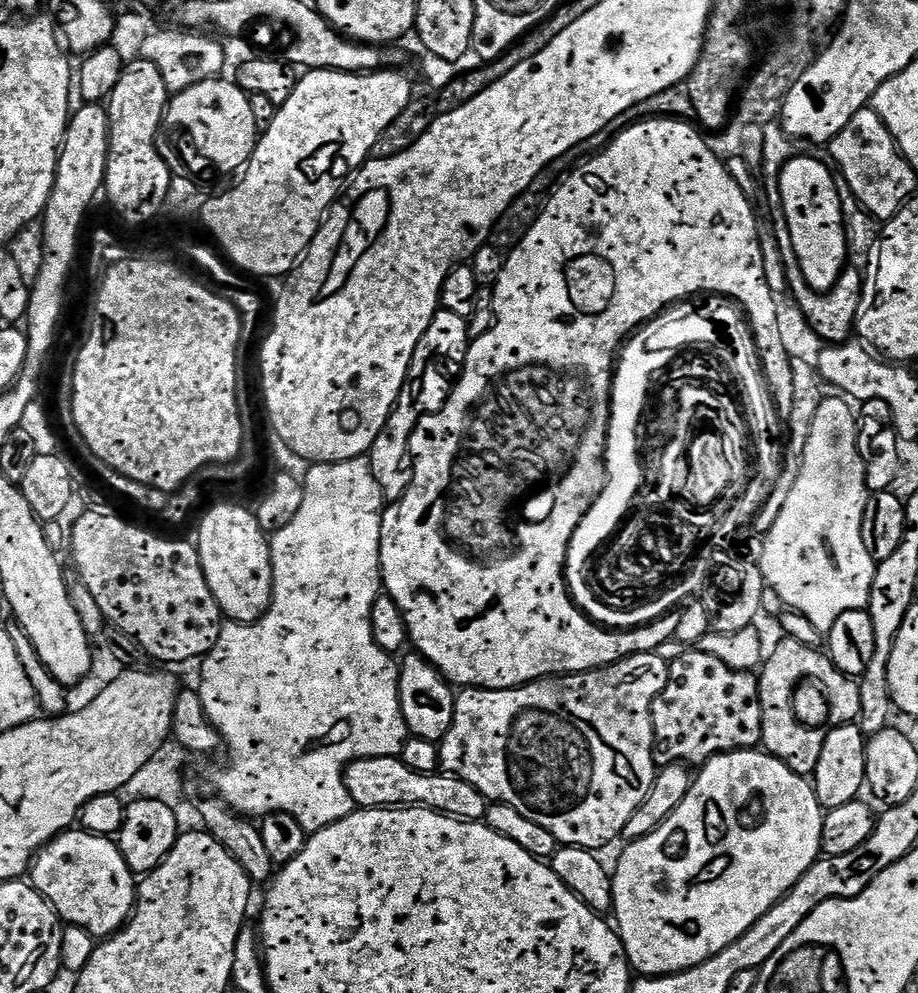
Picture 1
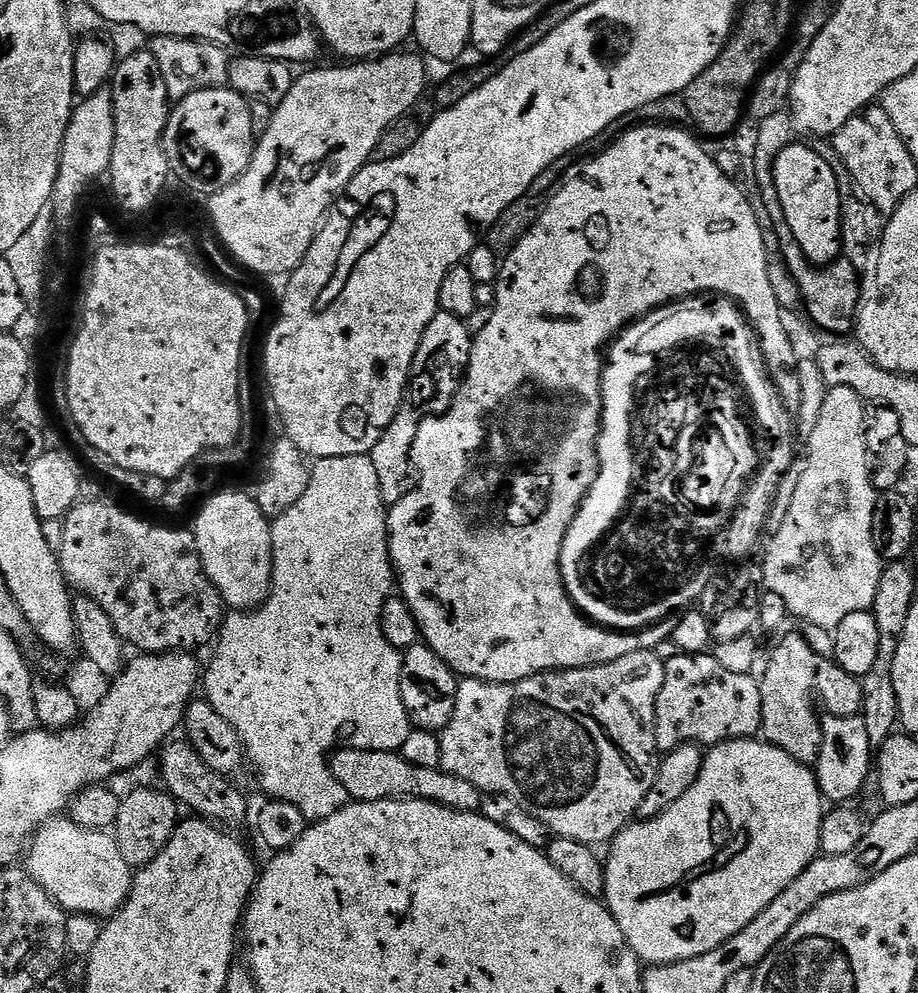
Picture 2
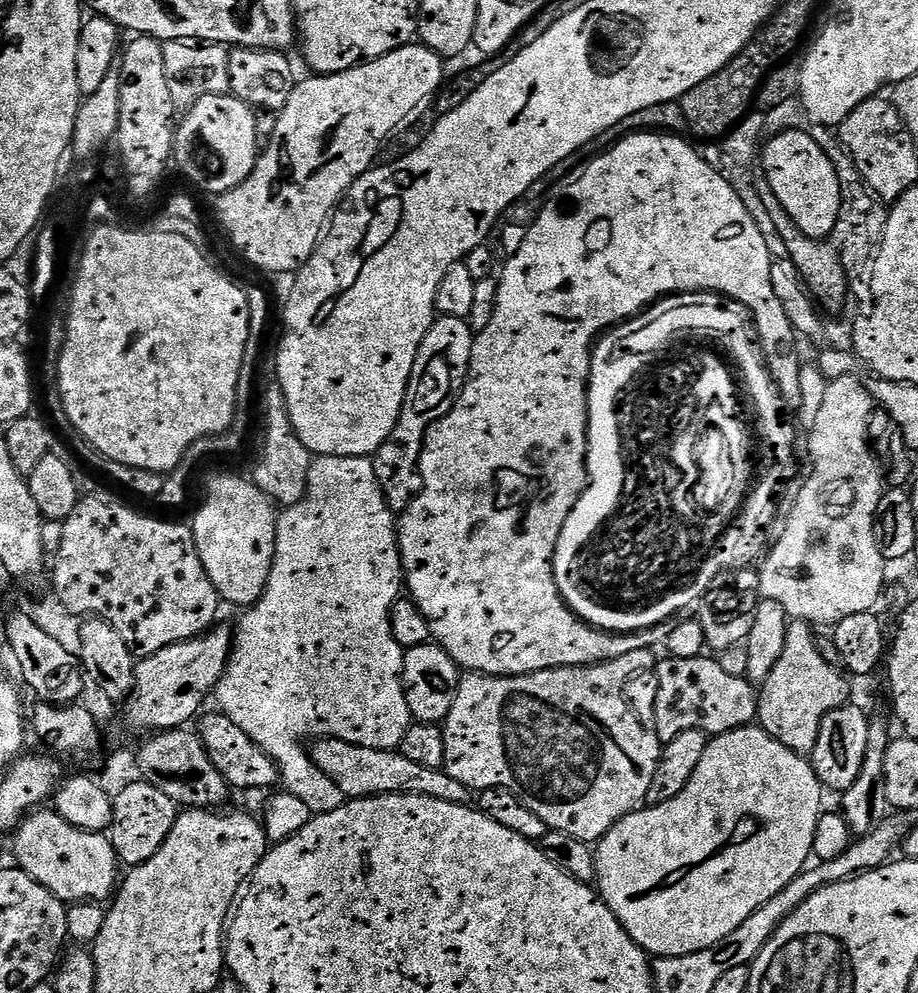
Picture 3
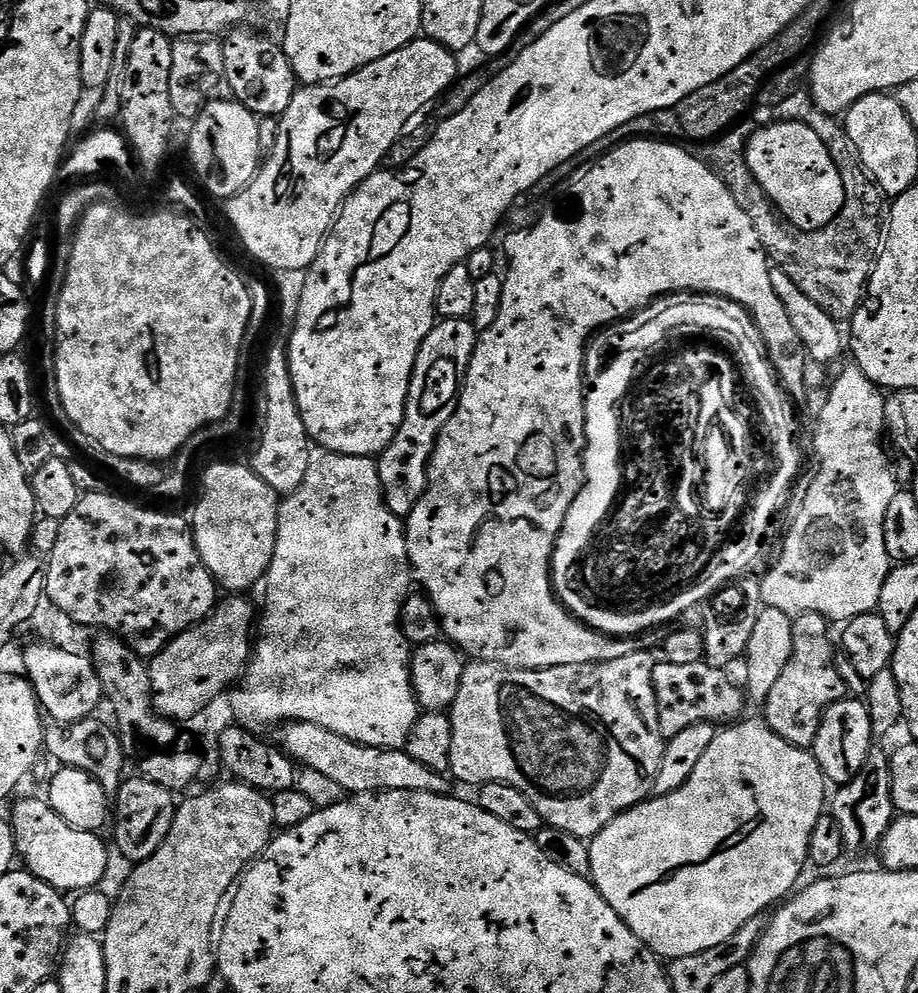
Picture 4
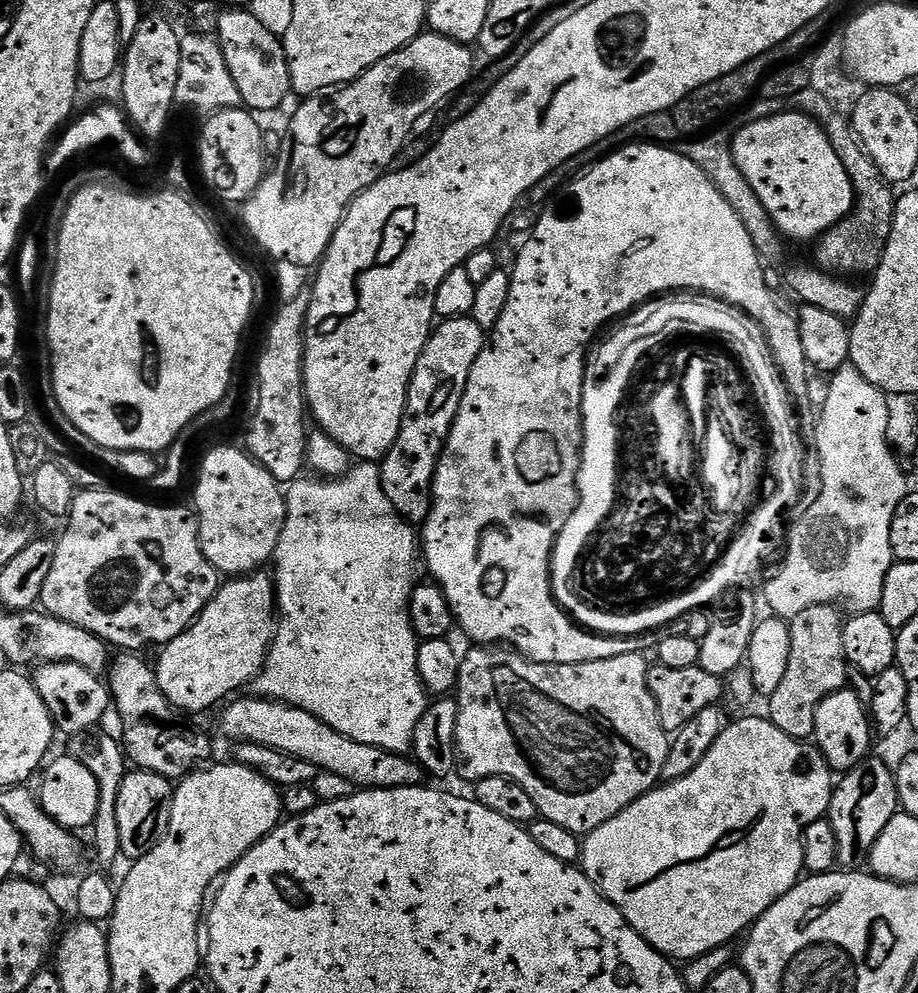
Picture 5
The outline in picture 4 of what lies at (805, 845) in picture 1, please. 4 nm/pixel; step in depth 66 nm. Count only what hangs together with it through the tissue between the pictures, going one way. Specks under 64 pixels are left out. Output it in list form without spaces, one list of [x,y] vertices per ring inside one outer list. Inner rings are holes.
[[[741,719],[739,722],[717,731],[714,742],[710,742],[710,750],[706,750],[706,754],[702,754],[698,766],[694,766],[694,774],[690,774],[688,781],[678,790],[665,796],[653,795],[643,804],[637,804],[635,808],[628,809],[621,816],[614,817],[599,834],[592,837],[588,845],[592,883],[602,894],[602,898],[606,898],[608,905],[618,914],[618,918],[622,918],[622,922],[626,922],[626,926],[630,926],[633,934],[650,951],[655,952],[665,961],[671,962],[678,958],[686,958],[690,954],[702,954],[702,950],[710,950],[714,946],[726,942],[726,938],[738,934],[738,930],[742,930],[742,926],[746,926],[746,922],[750,922],[756,916],[764,916],[768,907],[771,909],[773,906],[779,905],[801,883],[799,880],[800,875],[804,872],[804,864],[806,868],[809,863],[810,834],[814,834],[814,826],[818,822],[818,818],[825,815],[826,812],[824,771],[818,766],[815,755],[809,749],[799,748],[786,742],[786,738],[774,734],[774,730],[770,730],[770,726],[764,723],[763,719],[748,719]]]

